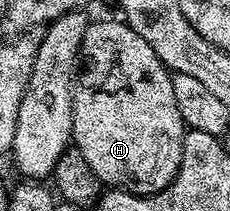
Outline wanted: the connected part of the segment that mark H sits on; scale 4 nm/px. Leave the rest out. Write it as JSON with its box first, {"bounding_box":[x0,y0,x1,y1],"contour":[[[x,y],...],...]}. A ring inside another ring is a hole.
{"bounding_box":[72,18,184,195],"contour":[[[121,18],[102,19],[99,23],[91,22],[84,33],[82,42],[82,54],[80,56],[80,74],[72,87],[72,113],[74,114],[74,134],[72,136],[73,146],[80,153],[84,153],[84,161],[88,161],[88,166],[92,168],[92,173],[104,185],[109,185],[114,189],[125,189],[134,195],[155,195],[158,191],[163,191],[169,183],[176,177],[178,166],[182,160],[182,137],[184,134],[184,124],[181,119],[180,110],[177,108],[175,93],[173,92],[173,81],[171,72],[156,57],[152,45],[140,37]]]}

